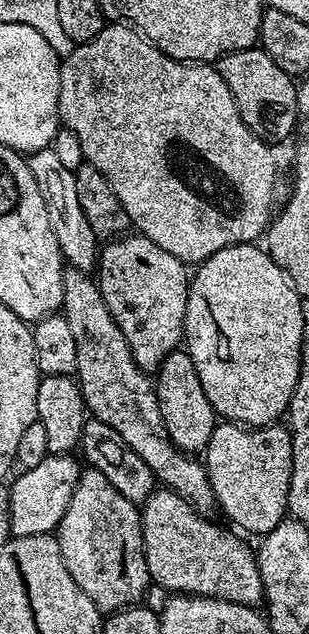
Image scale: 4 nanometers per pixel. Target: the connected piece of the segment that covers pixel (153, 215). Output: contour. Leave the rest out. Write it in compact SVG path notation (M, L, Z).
M121 21L110 22L91 42L76 44L72 53L61 59L59 117L61 127L79 137L79 145L83 145L85 162L95 165L95 169L103 173L115 197L119 197L130 224L140 234L155 241L159 249L167 249L167 253L171 253L171 257L175 257L179 262L186 265L200 265L207 257L219 253L219 249L233 247L237 243L253 243L264 236L265 228L269 226L275 214L273 198L277 195L277 155L269 148L272 146L253 134L252 129L243 121L239 105L235 105L235 97L227 81L223 81L213 63L173 59L162 53L136 27Z

